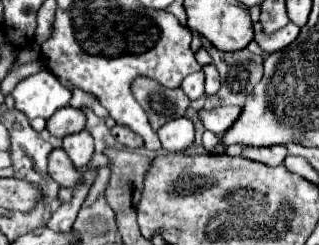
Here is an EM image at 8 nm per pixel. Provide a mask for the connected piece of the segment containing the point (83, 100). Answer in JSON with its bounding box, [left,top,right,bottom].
[69,88,108,120]

